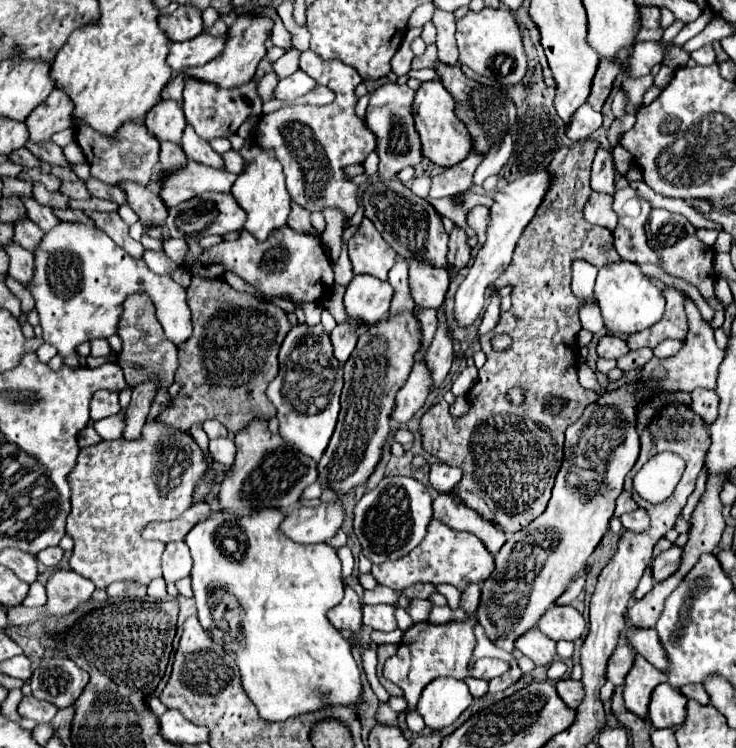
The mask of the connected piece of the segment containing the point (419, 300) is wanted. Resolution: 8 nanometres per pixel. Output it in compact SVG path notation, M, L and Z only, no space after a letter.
M406 260L410 274L410 294L418 308L440 308L446 300L450 278L446 278L446 268L434 268L426 260Z

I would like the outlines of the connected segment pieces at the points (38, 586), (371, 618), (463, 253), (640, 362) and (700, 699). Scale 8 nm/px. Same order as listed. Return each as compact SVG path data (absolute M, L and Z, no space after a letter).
M35 581L30 585L27 597L23 602L24 607L35 607L44 605L47 602L46 589L39 581Z
M390 604L364 606L364 626L370 626L372 630L380 630L380 632L396 630L398 626L394 618L394 608Z
M454 226L450 240L448 240L448 274L454 278L464 266L470 262L470 248L466 248L466 234L458 226Z
M650 348L630 350L630 352L624 354L622 358L618 358L618 368L620 368L620 370L638 370L638 368L642 368L650 358L652 358L652 350L650 350Z
M688 684L688 686L682 686L680 688L688 698L696 700L698 704L710 704L710 694L704 690L702 684Z

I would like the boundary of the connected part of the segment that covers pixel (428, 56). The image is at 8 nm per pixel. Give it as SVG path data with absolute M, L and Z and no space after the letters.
M428 44L426 52L424 52L422 56L414 56L411 68L414 70L420 70L420 68L434 68L434 64L436 64L436 54L438 54L436 44Z

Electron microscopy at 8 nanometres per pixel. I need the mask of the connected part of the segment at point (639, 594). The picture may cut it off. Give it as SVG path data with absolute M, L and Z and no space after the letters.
M650 566L645 570L638 587L633 593L633 597L637 600L642 599L654 585L654 579L652 579L652 571Z

